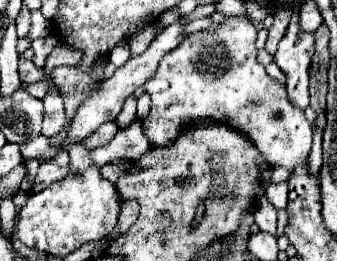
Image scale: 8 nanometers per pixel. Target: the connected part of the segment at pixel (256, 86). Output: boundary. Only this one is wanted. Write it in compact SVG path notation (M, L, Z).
M227 17L223 25L187 35L177 51L163 57L157 75L145 83L153 107L141 127L153 147L169 147L183 125L211 119L249 135L271 165L293 171L307 161L313 129L305 113L289 103L287 91L257 61L255 39L257 29L247 17Z

